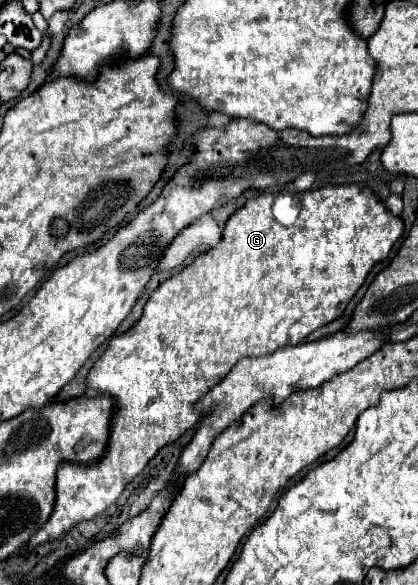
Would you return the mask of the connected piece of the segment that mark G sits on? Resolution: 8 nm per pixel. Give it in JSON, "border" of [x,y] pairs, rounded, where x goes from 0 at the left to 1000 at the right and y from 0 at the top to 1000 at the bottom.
{"border":[[[828,315],[813,318],[780,316],[761,321],[758,325],[744,323],[718,335],[718,366],[713,366],[713,376],[699,383],[699,386],[670,386],[651,366],[651,345],[656,345],[656,335],[651,332],[627,332],[617,338],[603,338],[593,342],[574,359],[560,362],[560,369],[545,373],[541,386],[536,386],[536,400],[531,400],[531,410],[522,414],[522,421],[512,421],[507,427],[478,434],[464,441],[459,451],[440,455],[435,465],[407,472],[402,479],[392,479],[368,499],[364,506],[354,509],[349,523],[344,523],[344,533],[340,533],[340,544],[297,571],[287,574],[273,574],[258,588],[258,595],[249,598],[249,605],[230,615],[230,622],[220,626],[220,632],[211,636],[206,643],[206,674],[220,670],[220,677],[254,677],[273,687],[273,708],[263,715],[263,745],[258,745],[258,762],[254,762],[254,773],[249,779],[225,790],[225,793],[182,793],[182,790],[153,790],[144,800],[139,800],[139,814],[134,814],[134,858],[129,858],[129,872],[120,879],[120,889],[67,923],[67,930],[53,937],[53,947],[67,950],[77,940],[86,940],[96,930],[110,930],[110,926],[129,926],[134,920],[144,920],[153,909],[163,909],[167,903],[187,899],[191,892],[206,892],[206,889],[220,889],[225,882],[244,879],[258,865],[268,865],[278,858],[278,851],[292,844],[297,831],[321,817],[330,814],[344,797],[368,783],[368,776],[402,756],[416,756],[431,742],[440,742],[450,732],[464,728],[464,687],[478,684],[507,660],[526,656],[526,650],[550,636],[550,629],[565,626],[565,619],[584,609],[598,609],[598,612],[617,612],[617,609],[641,609],[646,602],[660,602],[670,595],[684,595],[684,591],[708,591],[718,588],[742,568],[751,568],[756,561],[794,550],[799,544],[809,544],[828,520],[842,513],[842,506],[852,503],[852,496],[871,485],[880,465],[890,462],[890,455],[919,441],[928,441],[933,434],[933,424],[943,421],[943,414],[957,407],[962,400],[962,376],[957,369],[943,369],[933,366],[919,349],[890,332],[885,321],[876,318],[861,318],[861,315]]]}

